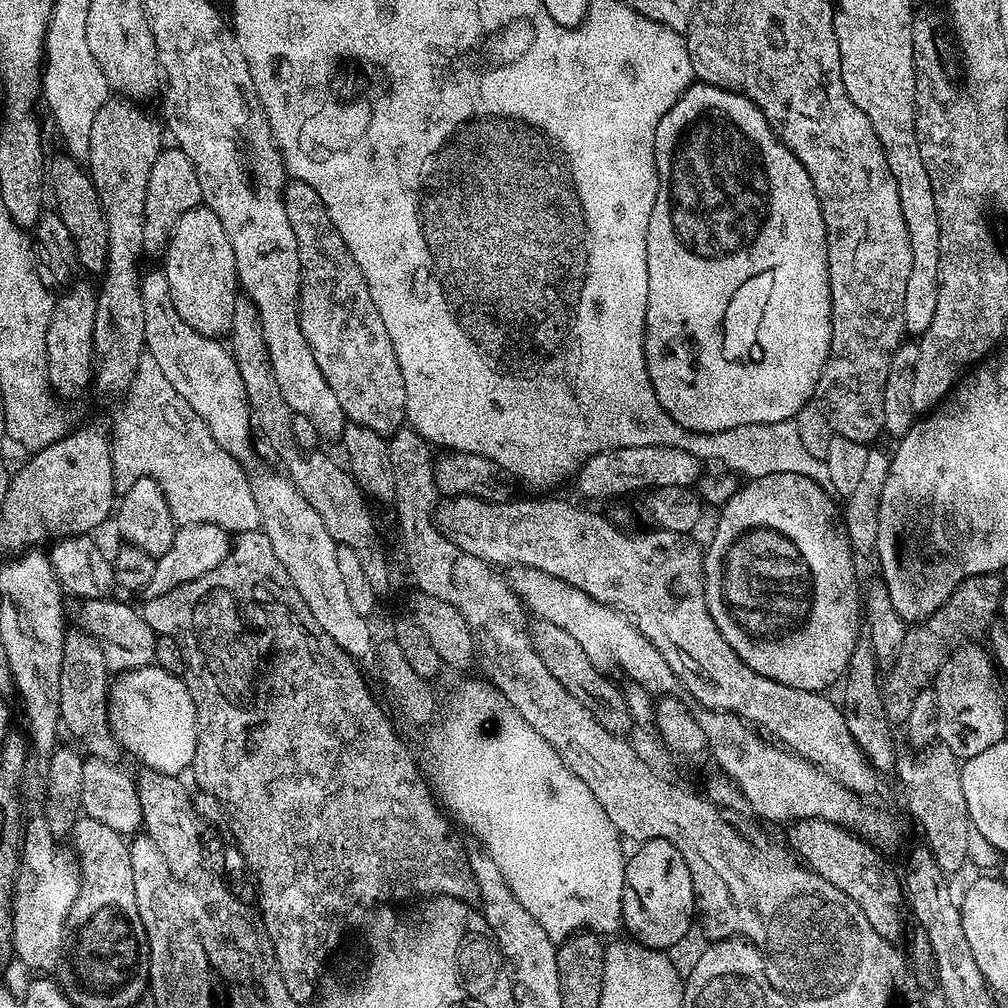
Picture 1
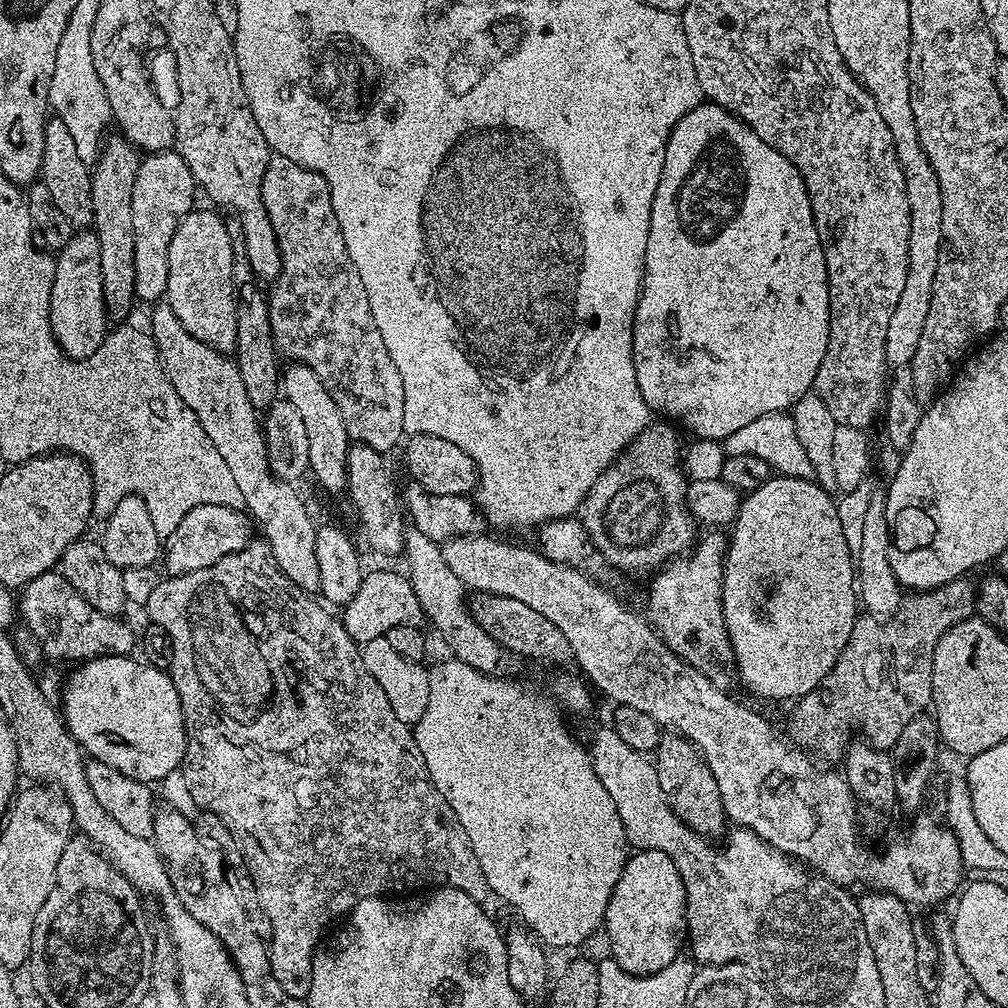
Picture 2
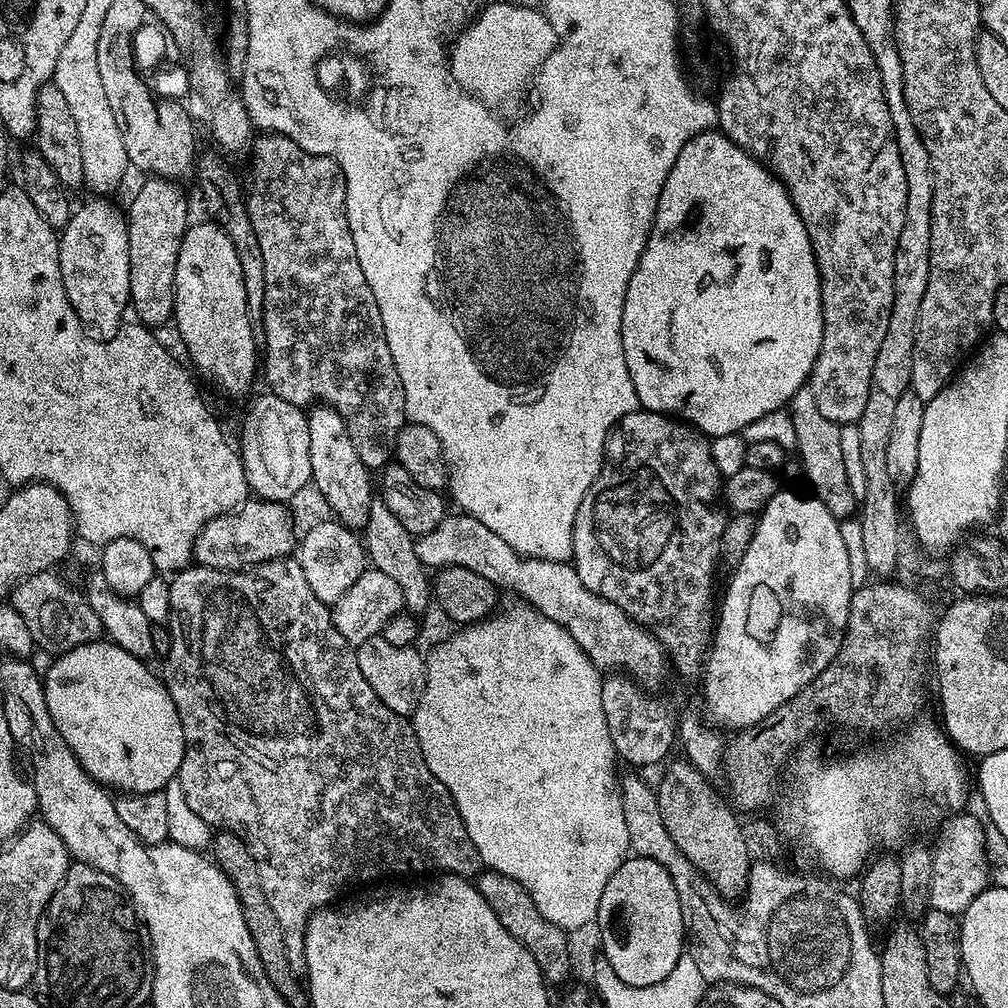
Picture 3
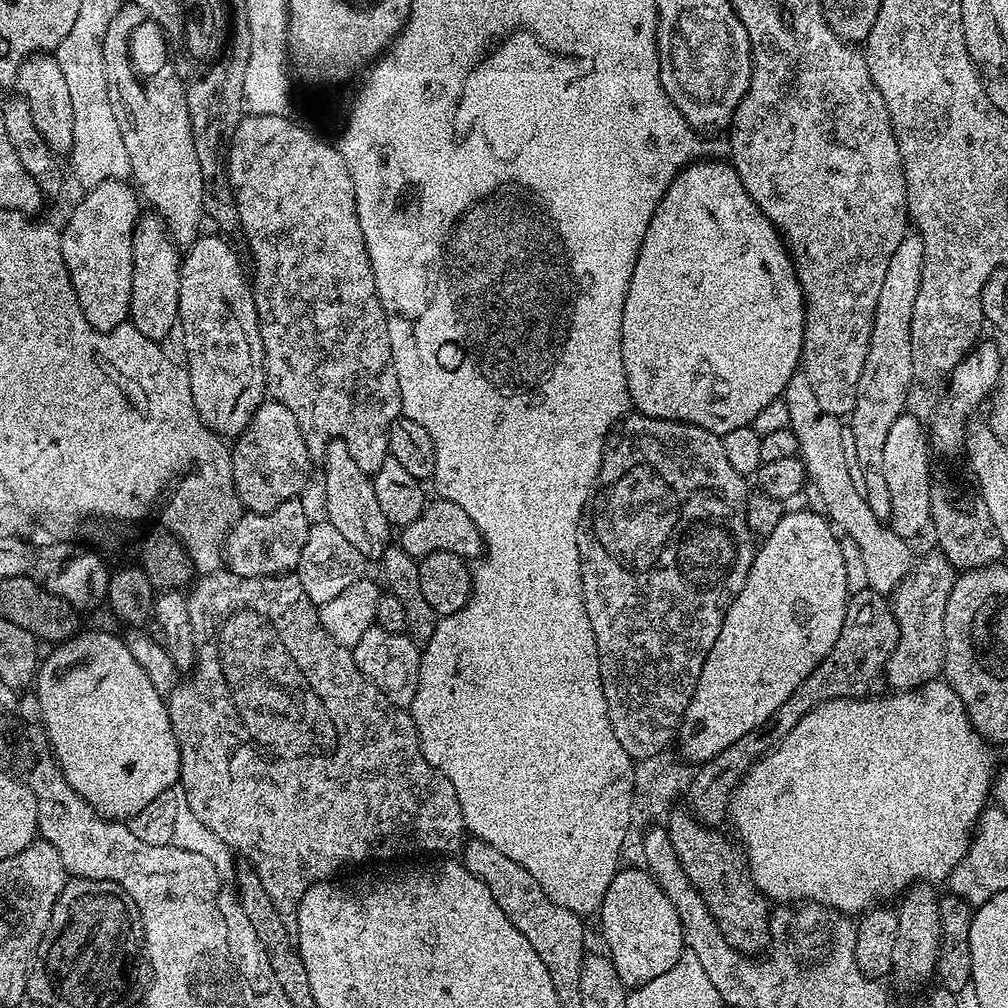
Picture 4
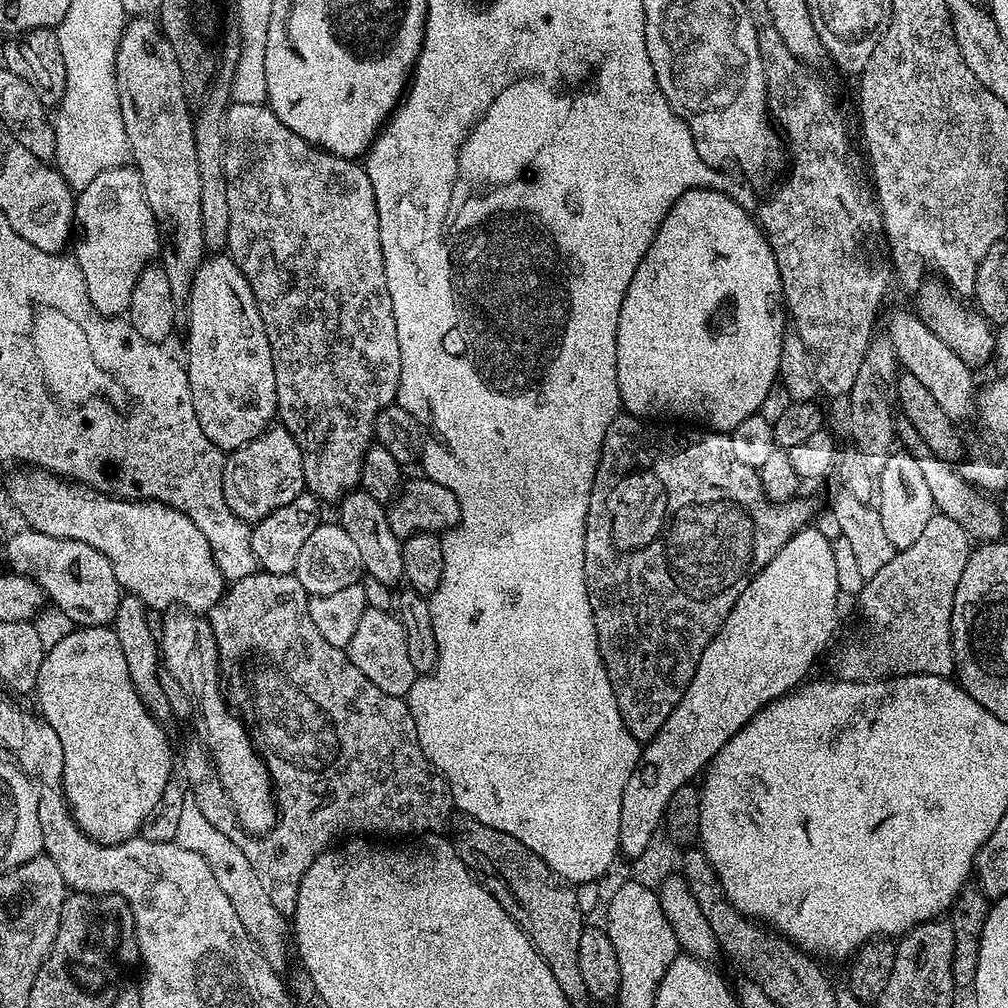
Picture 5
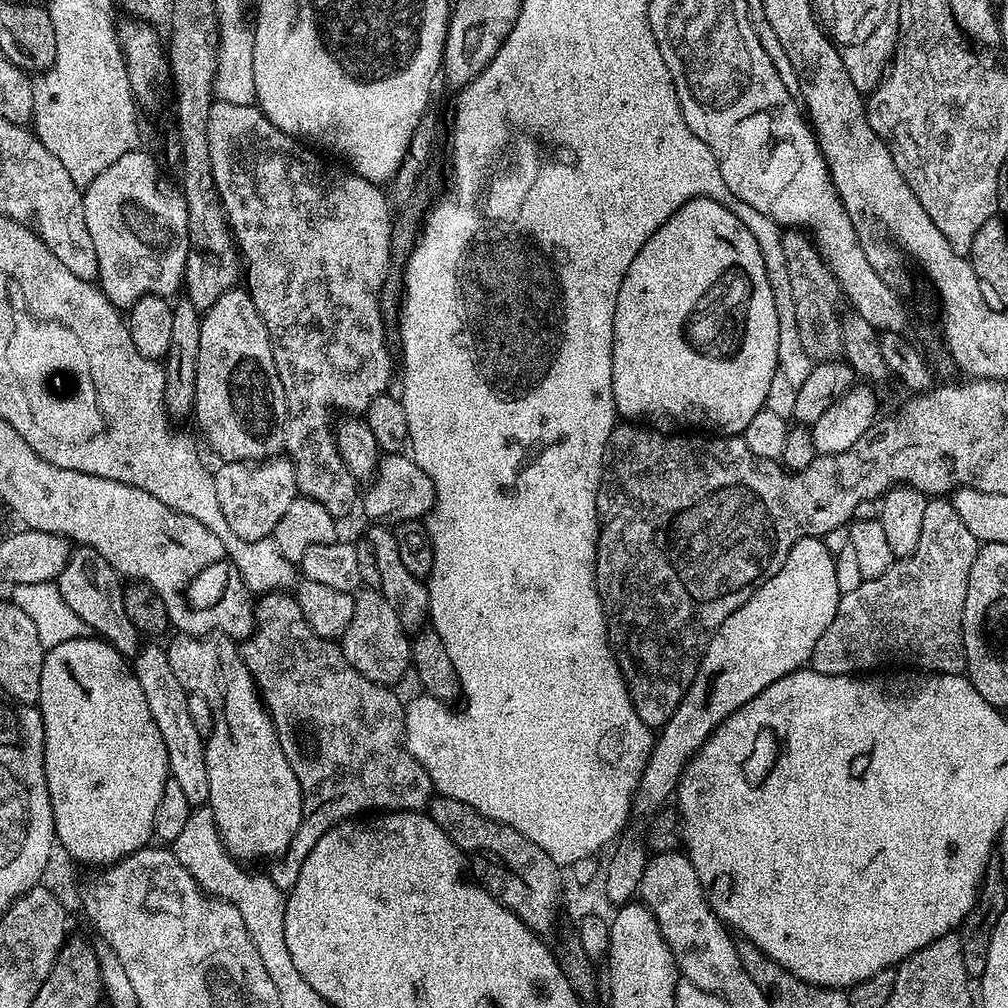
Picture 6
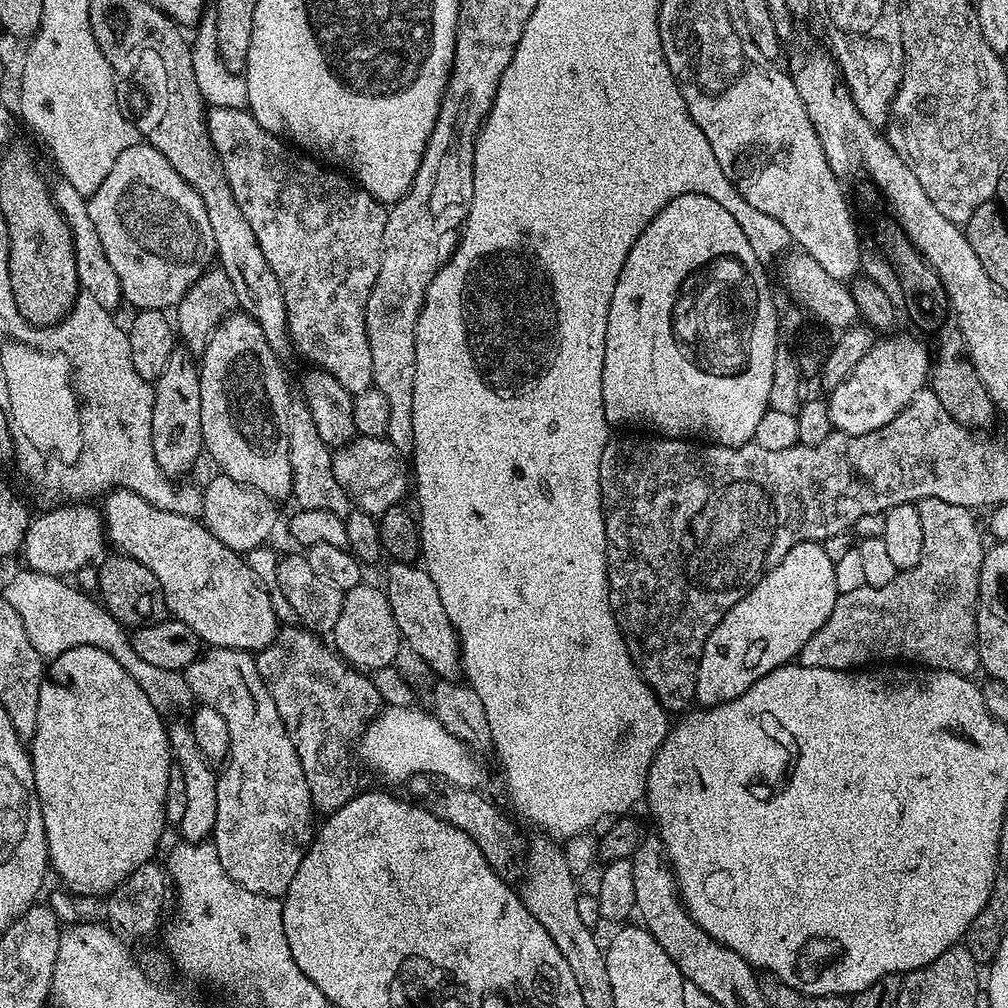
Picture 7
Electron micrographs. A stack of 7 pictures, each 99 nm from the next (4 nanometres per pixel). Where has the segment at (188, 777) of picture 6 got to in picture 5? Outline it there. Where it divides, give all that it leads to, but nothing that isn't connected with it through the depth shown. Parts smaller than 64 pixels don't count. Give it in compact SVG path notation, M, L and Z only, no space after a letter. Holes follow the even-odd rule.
M124 594L116 601L116 617L110 625L118 638L118 646L122 646L122 654L126 658L126 666L130 670L130 682L134 682L134 690L138 690L138 698L148 708L148 712L158 721L168 722L172 716L172 704L168 701L168 692L160 681L162 657L158 637L150 634L150 609L137 596Z

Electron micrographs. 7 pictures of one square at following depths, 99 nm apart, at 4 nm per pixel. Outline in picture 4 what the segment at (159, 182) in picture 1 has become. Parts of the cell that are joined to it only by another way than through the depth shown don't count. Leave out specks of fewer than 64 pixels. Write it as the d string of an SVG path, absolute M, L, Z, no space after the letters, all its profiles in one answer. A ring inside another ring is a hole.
M145 211L136 221L136 229L132 235L132 289L128 314L138 334L146 334L146 338L164 342L172 328L174 332L177 327L180 318L178 290L181 259L181 249L168 237L164 219L157 216L155 211Z

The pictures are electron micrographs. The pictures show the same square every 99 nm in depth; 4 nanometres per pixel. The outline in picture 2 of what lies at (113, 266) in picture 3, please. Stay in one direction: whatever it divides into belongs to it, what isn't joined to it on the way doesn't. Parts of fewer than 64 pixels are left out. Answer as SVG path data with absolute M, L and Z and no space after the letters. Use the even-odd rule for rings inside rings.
M80 230L70 238L65 248L59 249L55 257L56 273L52 283L50 294L50 326L56 341L64 354L71 360L85 360L90 354L94 354L102 345L104 337L109 331L110 313L104 307L104 290L102 288L102 274L100 273L100 251L98 250L98 238L95 231Z

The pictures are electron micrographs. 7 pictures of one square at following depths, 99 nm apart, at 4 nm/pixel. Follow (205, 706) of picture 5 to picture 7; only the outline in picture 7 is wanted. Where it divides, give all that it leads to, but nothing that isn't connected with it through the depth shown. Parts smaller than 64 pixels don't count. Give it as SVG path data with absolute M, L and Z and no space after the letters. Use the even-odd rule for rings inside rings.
M212 648L205 651L192 663L186 670L186 679L191 695L196 696L198 701L213 708L226 720L230 730L230 756L223 765L216 782L216 793L218 794L218 818L216 825L212 831L210 840L216 845L218 850L218 859L222 862L223 869L229 872L230 878L234 882L245 887L246 890L257 892L263 896L283 897L288 891L290 882L294 878L294 874L298 870L298 866L302 862L304 853L309 844L314 839L314 824L312 828L312 816L314 817L314 809L312 806L312 795L310 794L310 786L306 782L306 774L302 770L302 762L298 758L298 754L294 750L294 742L290 738L290 734L286 730L286 726L282 722L282 718L278 714L278 706L274 702L274 698L268 692L268 687L264 685L264 679L260 677L260 671L256 665L256 656L251 652L240 652L237 648Z

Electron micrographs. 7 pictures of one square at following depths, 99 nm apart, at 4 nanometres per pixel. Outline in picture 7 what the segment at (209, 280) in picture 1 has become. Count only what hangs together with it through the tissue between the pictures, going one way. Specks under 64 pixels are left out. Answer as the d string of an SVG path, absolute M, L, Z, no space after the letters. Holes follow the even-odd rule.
M239 310L231 316L224 317L220 325L214 330L206 350L199 357L200 365L200 393L202 394L202 438L204 439L204 452L212 455L212 460L217 464L219 471L223 475L234 478L234 482L244 484L252 488L255 492L260 492L263 496L268 496L273 502L281 502L293 495L294 485L292 482L292 462L294 459L294 449L290 446L290 436L288 435L288 417L290 415L290 399L288 400L288 384L284 381L284 372L280 369L281 357L276 355L275 350L266 342L266 334L262 334L262 326L254 322L245 312Z

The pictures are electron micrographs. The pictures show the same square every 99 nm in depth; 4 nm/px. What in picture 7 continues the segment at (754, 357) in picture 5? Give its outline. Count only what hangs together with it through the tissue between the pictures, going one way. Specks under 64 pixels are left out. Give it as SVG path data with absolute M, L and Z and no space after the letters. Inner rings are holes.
M682 194L678 198L667 201L656 215L649 219L646 230L640 231L632 248L627 249L624 265L618 274L618 286L614 286L614 298L610 298L610 314L606 322L606 358L602 366L602 406L609 425L620 427L620 430L636 430L632 428L645 428L643 431L657 436L666 436L670 440L690 440L693 442L707 442L737 448L743 444L753 443L755 430L765 411L769 409L770 381L774 378L774 364L758 364L758 368L750 368L747 374L742 374L737 381L715 380L715 378L702 378L701 373L696 373L692 365L684 364L683 356L679 356L672 343L668 332L668 307L672 301L672 292L676 292L679 276L691 267L692 263L704 260L704 252L740 252L741 259L748 260L751 250L750 242L744 239L742 226L736 224L734 214L730 214L724 207L718 206L714 198L706 198L706 194Z

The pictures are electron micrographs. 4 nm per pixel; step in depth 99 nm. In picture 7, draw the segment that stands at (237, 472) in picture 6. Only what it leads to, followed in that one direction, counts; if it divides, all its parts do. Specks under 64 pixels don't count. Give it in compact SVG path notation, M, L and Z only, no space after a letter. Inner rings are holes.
M216 474L216 477L213 478L212 481L209 482L208 485L203 485L202 488L204 494L204 511L202 513L202 523L205 528L210 530L210 534L214 534L214 538L218 538L218 542L222 542L229 548L230 550L234 550L235 552L239 552L241 554L247 554L250 552L257 551L261 546L267 545L264 544L268 540L268 535L271 534L272 531L276 528L276 508L277 505L272 501L268 496L263 496L260 492L255 492L252 488L248 488L244 484L239 484L238 482L234 482L234 478L230 478L229 476L223 474Z

